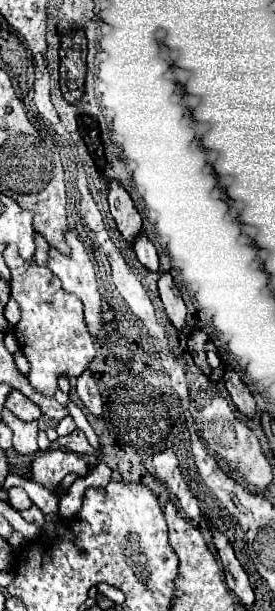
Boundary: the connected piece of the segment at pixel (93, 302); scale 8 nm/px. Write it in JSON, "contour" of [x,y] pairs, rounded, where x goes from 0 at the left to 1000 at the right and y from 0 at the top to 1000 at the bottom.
{"contour":[[[255,376],[233,380],[233,393],[255,403],[255,416],[233,419],[204,406],[182,406],[175,439],[218,455],[240,478],[291,484],[291,491],[305,494],[305,520],[320,540],[349,550],[356,540],[371,537],[371,520],[364,520],[364,481],[349,468],[342,435],[298,396]]]}

